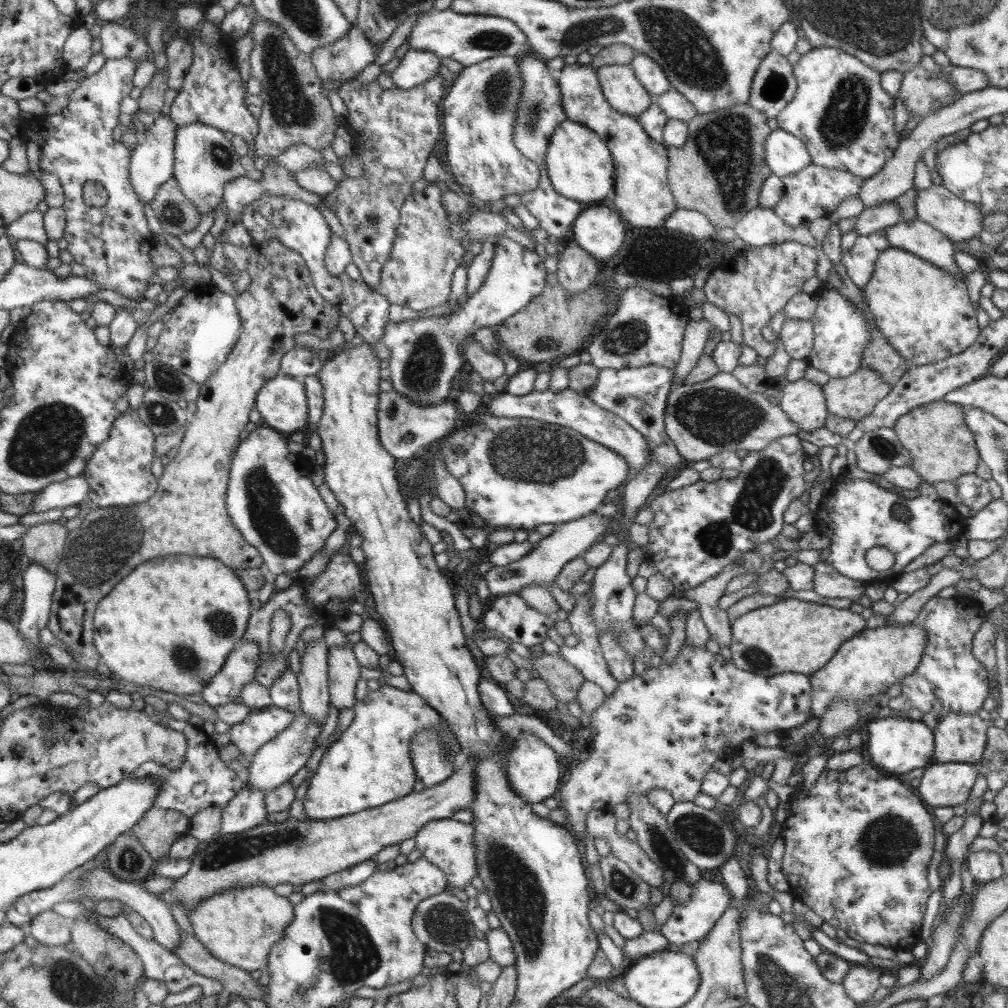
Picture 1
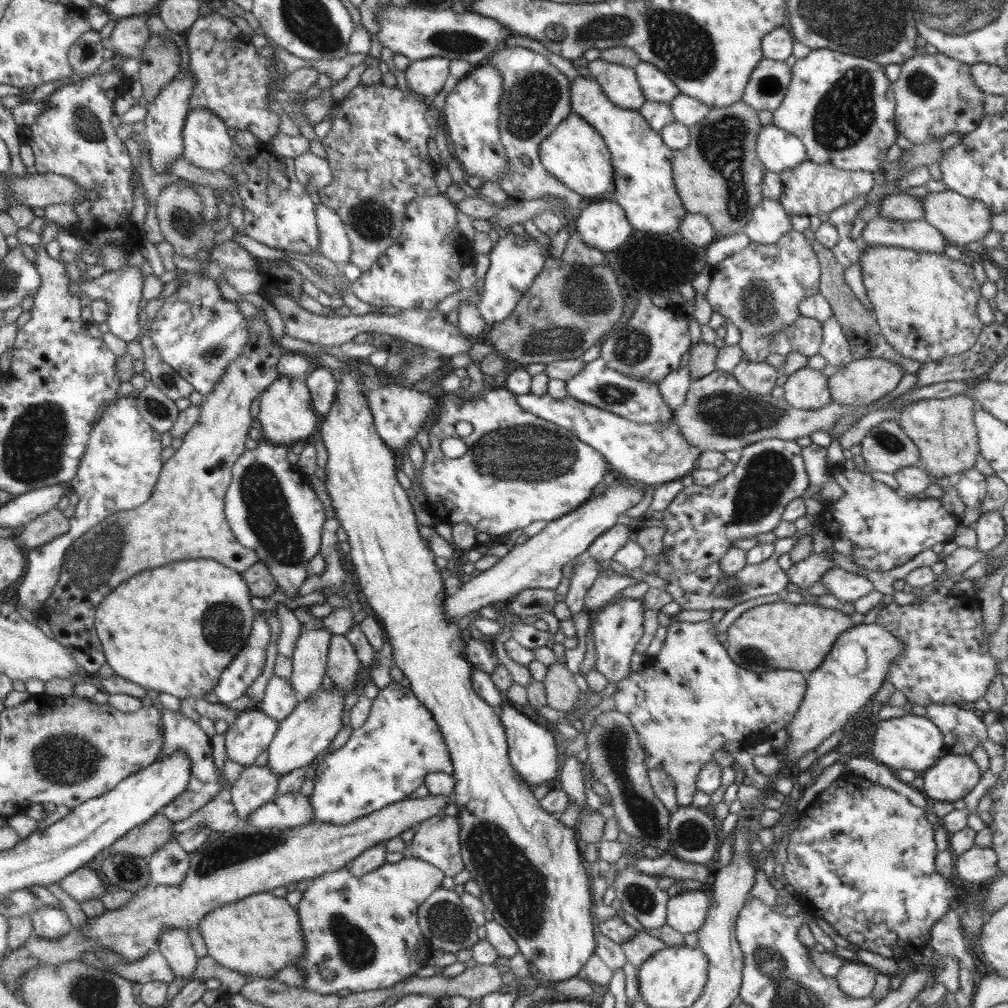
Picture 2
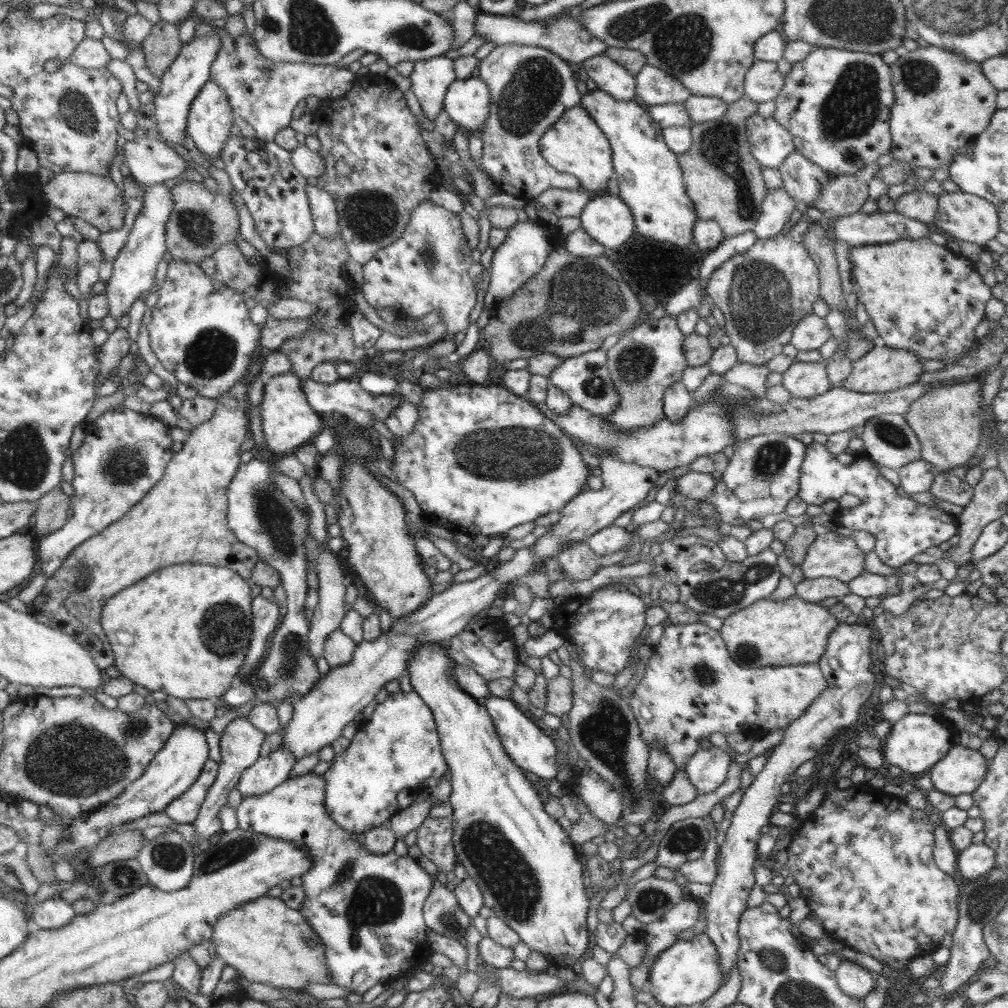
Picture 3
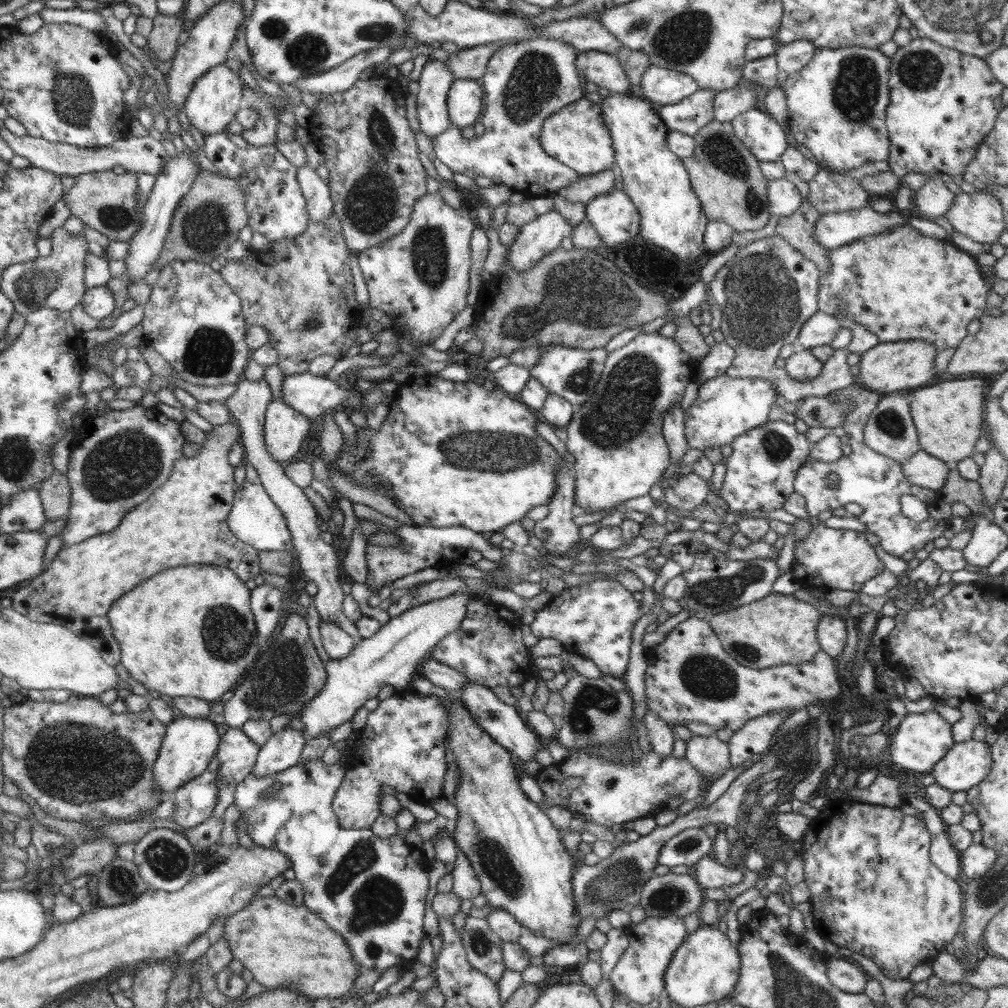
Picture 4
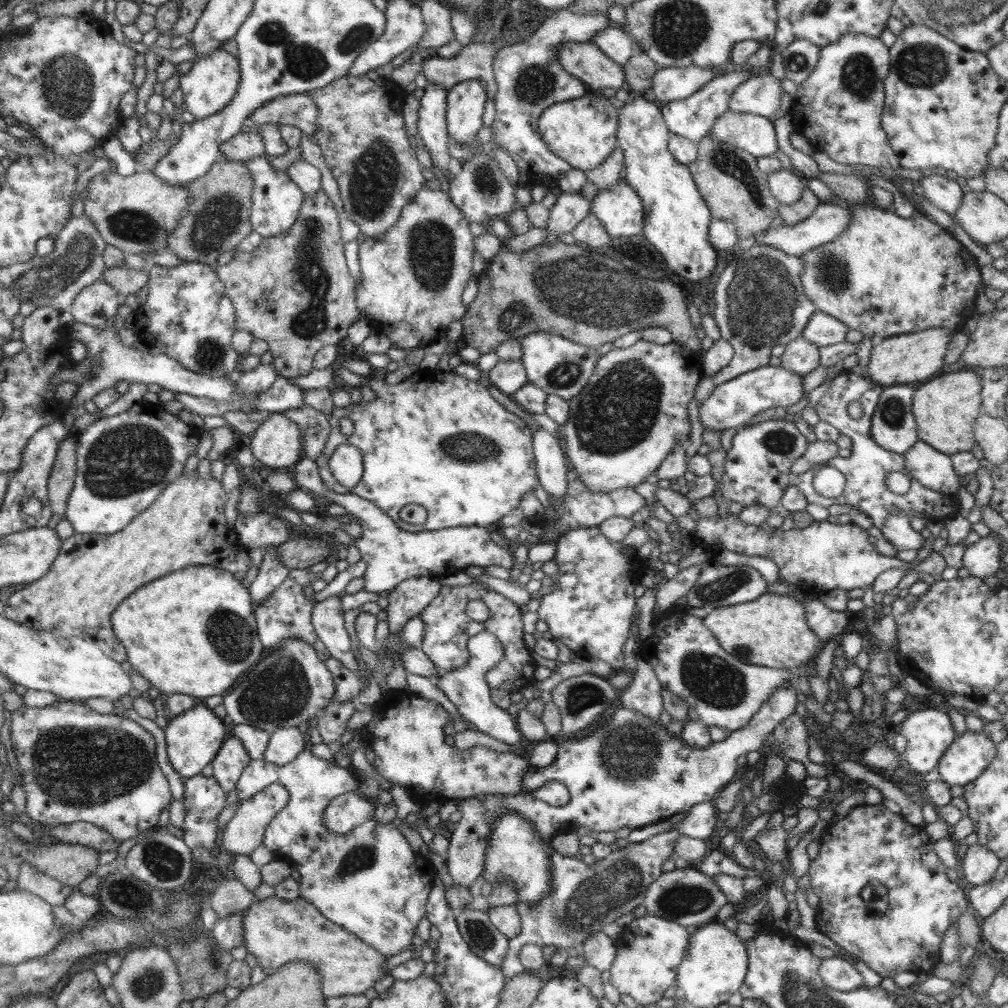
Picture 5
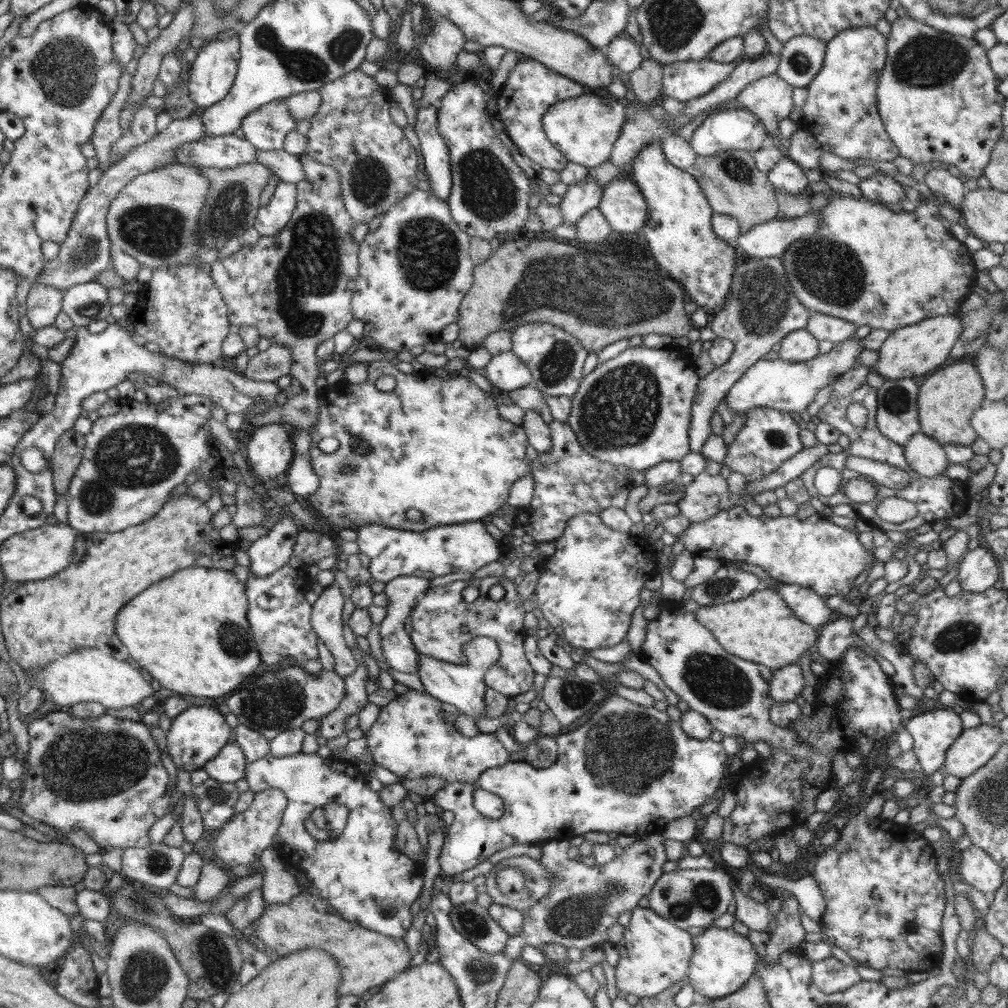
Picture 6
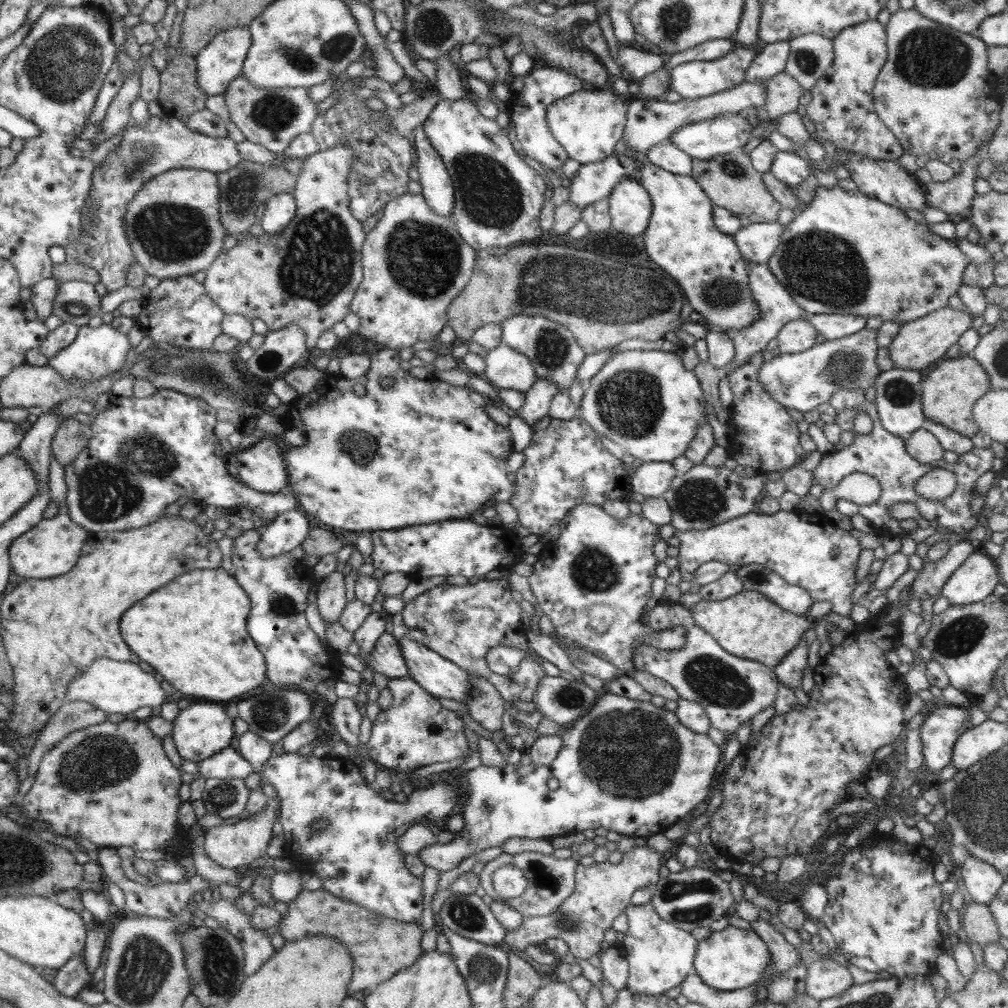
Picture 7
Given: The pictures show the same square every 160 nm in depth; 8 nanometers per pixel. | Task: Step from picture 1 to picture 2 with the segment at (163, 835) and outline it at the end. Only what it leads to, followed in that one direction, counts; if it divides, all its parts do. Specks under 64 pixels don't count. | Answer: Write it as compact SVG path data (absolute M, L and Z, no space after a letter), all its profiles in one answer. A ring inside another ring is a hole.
M159 811L149 821L129 830L113 842L104 850L104 855L130 854L148 858L162 843L176 840L176 834L171 830L173 824Z

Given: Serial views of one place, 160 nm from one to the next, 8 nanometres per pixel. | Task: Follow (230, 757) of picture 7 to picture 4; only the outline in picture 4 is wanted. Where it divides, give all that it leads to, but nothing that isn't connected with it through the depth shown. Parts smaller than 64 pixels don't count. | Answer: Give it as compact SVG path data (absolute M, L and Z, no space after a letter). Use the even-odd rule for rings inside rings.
M230 727L220 736L217 749L219 767L218 800L212 817L223 817L223 812L235 801L235 786L253 772L260 746L252 742L241 728Z

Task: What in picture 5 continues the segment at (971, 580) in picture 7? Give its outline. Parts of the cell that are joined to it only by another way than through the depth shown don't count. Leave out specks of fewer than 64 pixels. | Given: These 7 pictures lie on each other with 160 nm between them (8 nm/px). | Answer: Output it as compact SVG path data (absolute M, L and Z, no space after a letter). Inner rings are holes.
M991 533L966 548L963 566L976 578L982 579L994 575L997 570L1000 570L1005 547L1001 538Z

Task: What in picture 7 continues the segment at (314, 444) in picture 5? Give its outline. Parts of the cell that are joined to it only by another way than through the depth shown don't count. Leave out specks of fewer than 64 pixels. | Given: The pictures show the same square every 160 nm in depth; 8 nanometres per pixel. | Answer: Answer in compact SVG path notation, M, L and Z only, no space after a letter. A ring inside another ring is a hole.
M337 146L330 147L329 149L320 150L302 159L302 172L296 181L296 186L293 192L297 211L294 218L290 221L290 224L278 235L270 236L266 232L262 235L254 236L251 234L239 237L238 244L227 251L221 250L218 258L207 268L206 278L204 280L204 286L206 292L210 295L210 298L225 312L225 314L241 314L248 320L251 318L260 318L266 323L266 326L270 331L277 331L288 325L298 325L304 331L307 338L307 350L317 346L317 338L319 334L322 334L324 330L332 330L336 322L340 322L343 318L351 312L351 302L353 296L356 294L359 285L363 280L363 262L362 262L362 247L365 241L364 229L362 223L354 218L349 207L349 198L347 195L347 178L350 169L355 160L355 151L350 146Z

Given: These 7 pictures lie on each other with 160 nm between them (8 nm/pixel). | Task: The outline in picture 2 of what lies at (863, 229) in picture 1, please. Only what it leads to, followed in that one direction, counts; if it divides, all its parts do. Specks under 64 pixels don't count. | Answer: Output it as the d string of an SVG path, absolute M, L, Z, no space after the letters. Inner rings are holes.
M900 192L880 199L879 216L888 220L922 220L924 209L921 198L910 196L907 192Z

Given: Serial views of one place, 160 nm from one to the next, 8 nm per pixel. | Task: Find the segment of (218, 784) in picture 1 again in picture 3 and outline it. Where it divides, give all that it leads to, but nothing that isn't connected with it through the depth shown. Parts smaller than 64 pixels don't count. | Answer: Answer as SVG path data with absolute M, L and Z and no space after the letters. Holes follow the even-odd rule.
M208 758L202 767L202 772L198 778L190 785L184 794L169 802L164 808L164 812L178 824L193 824L203 805L208 789L215 781L219 764Z

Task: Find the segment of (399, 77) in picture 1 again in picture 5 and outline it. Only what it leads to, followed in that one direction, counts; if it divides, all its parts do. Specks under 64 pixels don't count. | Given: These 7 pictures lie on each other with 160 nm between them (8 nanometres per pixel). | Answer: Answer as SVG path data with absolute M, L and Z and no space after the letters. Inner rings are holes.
M437 84L425 86L418 111L418 133L430 154L432 167L438 168L442 176L447 176L450 153L448 150L448 130L445 117L447 111L447 92Z

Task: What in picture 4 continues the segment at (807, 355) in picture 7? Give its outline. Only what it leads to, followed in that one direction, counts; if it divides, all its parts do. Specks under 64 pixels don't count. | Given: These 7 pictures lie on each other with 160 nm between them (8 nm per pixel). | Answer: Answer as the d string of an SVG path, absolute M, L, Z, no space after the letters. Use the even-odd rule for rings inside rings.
M727 373L699 386L698 397L685 412L685 437L689 448L704 450L728 446L747 430L768 422L768 413L776 402L777 390L763 378L732 378Z

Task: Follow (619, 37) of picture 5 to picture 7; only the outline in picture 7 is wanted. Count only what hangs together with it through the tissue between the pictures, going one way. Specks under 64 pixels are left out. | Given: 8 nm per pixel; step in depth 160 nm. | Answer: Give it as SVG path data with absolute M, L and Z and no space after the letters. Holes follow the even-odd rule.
M619 44L618 50L617 62L630 81L642 81L663 67L663 60L656 54L622 44Z

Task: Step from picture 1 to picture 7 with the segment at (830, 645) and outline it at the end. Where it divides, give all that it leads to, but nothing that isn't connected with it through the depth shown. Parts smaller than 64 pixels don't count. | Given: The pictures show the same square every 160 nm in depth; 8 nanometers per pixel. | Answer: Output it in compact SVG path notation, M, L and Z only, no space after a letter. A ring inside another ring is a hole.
M742 590L724 600L701 599L690 610L694 623L718 644L737 657L761 662L773 668L802 640L802 634L813 625L805 617L783 610L768 597L754 590Z

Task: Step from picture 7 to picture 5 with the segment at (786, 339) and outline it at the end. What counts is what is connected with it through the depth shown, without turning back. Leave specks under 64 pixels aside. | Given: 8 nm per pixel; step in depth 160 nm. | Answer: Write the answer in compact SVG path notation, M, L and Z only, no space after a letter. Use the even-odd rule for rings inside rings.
M799 336L785 344L785 351L780 360L782 368L804 377L821 366L819 358L819 346Z

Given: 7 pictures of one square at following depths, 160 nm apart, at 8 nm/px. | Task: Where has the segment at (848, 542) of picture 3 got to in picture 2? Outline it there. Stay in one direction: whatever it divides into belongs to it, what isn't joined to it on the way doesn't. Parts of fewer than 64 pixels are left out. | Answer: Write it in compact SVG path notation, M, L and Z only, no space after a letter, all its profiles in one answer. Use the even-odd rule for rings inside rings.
M812 554L805 560L793 563L785 573L792 583L800 588L810 588L815 582L821 580L822 575L835 564L826 554Z

